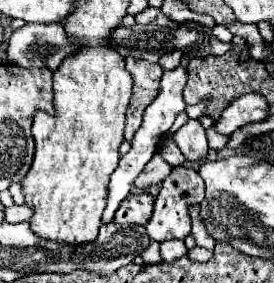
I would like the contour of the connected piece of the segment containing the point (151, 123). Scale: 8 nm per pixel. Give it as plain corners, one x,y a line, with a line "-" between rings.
178,65
174,71
164,71
162,75
162,91
158,93
158,97
150,103
150,107
146,107
144,111
144,121
142,125
138,127
138,131
134,133
134,139
132,139
132,149
120,159
120,165
118,169
114,171
114,175
110,177
110,189
108,189
108,205
106,205
106,211
104,211
104,217
102,217
102,223
110,223
114,219
114,213
116,209
120,207
122,199
128,197
130,193
130,187
134,183
134,179
138,177
138,173
144,169
144,165
152,159
152,155
158,151
158,143
160,139
168,133
168,129
172,127
174,119
178,113
182,113
186,109
186,103
182,99
182,91
184,91
184,85
188,81
188,75
186,75
186,67

